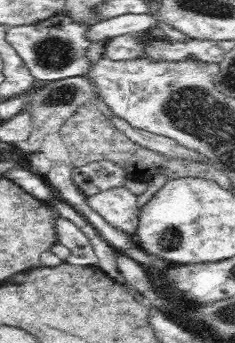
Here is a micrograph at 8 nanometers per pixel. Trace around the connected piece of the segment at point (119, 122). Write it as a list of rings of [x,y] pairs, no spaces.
[[[113,113],[112,117],[109,119],[134,143],[155,150],[166,157],[171,157],[171,159],[189,159],[190,161],[206,161],[207,159],[207,157],[203,156],[201,153],[180,145],[175,139],[170,139],[169,137],[164,137],[163,135],[158,135],[151,131],[148,132],[145,129],[132,127],[128,121]]]

